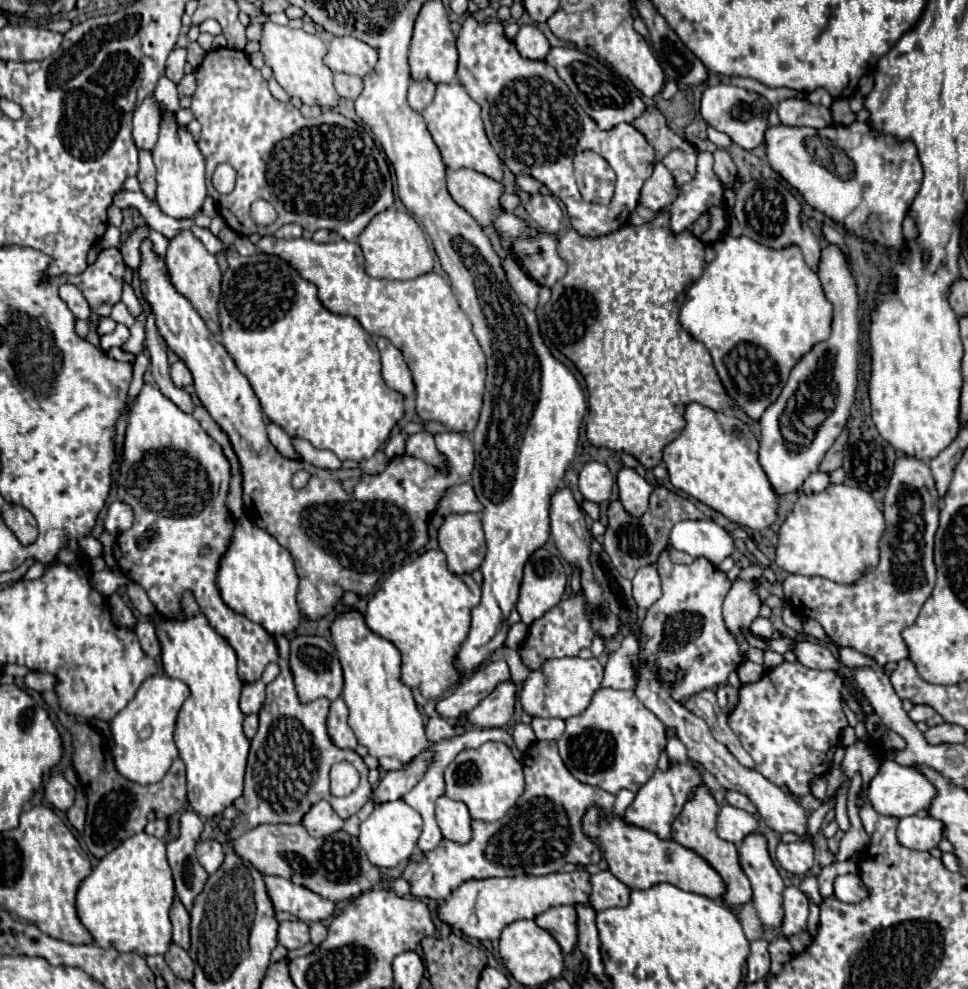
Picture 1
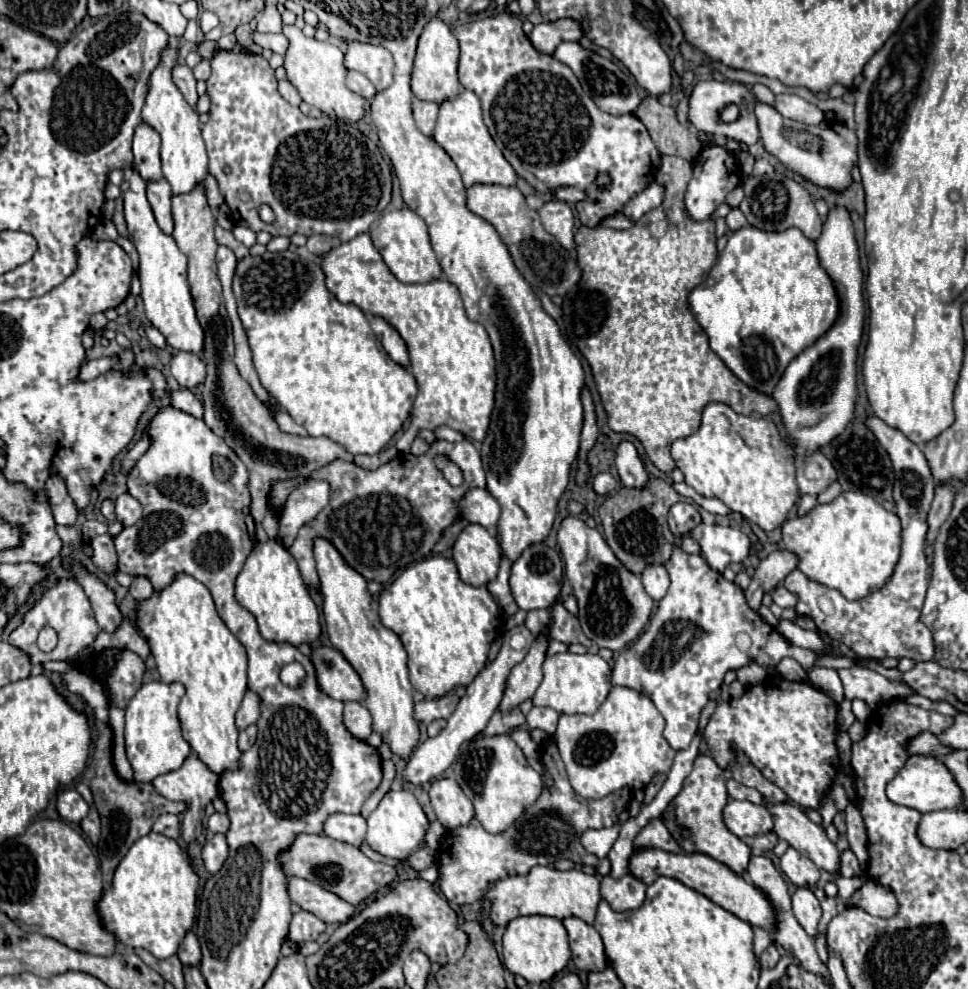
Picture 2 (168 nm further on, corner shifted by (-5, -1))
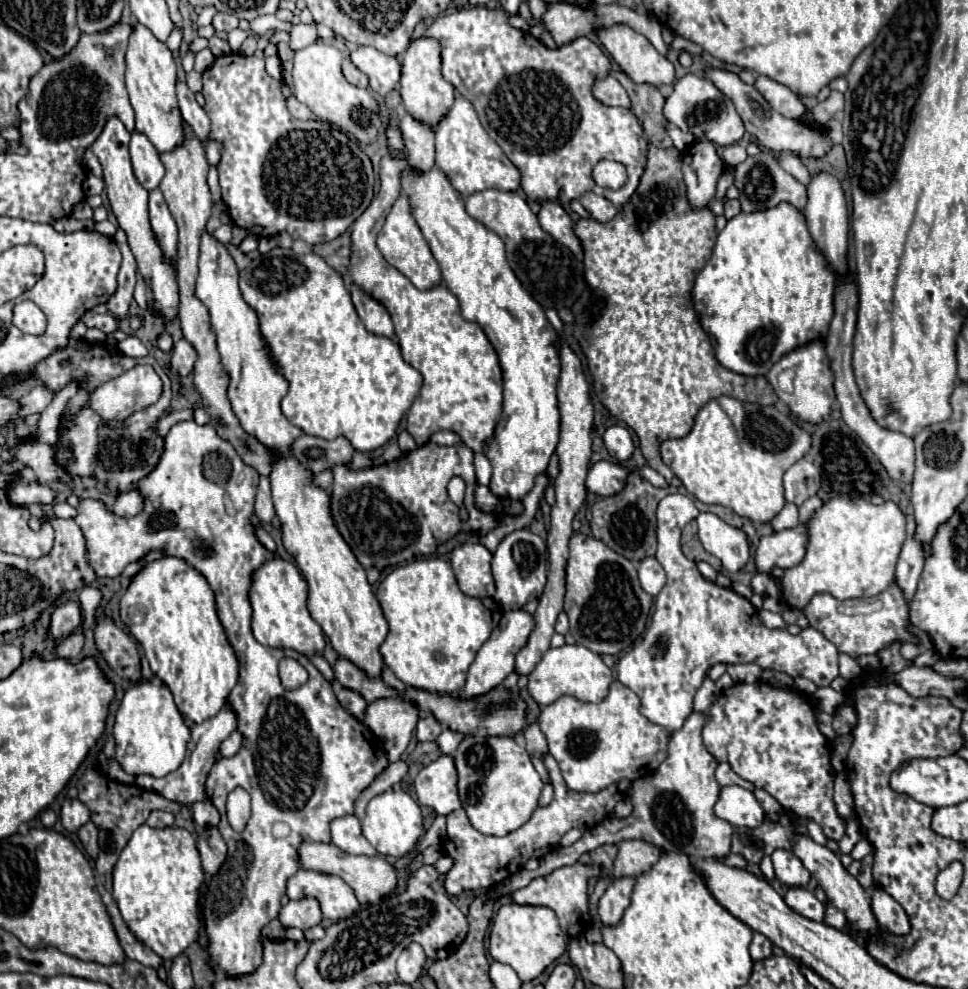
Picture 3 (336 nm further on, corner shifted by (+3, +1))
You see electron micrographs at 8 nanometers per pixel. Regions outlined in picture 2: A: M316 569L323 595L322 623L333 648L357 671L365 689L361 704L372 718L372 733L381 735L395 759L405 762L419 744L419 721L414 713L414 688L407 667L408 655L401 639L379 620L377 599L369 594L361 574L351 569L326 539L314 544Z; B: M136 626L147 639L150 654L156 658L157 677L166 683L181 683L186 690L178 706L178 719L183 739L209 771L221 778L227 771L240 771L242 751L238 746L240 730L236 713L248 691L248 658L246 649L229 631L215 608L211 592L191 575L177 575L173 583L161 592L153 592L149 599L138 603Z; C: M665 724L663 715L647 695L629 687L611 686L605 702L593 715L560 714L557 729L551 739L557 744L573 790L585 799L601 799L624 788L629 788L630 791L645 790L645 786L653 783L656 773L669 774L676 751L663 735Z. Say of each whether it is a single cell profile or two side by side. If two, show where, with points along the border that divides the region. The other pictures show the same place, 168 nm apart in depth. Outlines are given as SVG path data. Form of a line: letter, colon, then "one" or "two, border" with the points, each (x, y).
A: one
B: one
C: one

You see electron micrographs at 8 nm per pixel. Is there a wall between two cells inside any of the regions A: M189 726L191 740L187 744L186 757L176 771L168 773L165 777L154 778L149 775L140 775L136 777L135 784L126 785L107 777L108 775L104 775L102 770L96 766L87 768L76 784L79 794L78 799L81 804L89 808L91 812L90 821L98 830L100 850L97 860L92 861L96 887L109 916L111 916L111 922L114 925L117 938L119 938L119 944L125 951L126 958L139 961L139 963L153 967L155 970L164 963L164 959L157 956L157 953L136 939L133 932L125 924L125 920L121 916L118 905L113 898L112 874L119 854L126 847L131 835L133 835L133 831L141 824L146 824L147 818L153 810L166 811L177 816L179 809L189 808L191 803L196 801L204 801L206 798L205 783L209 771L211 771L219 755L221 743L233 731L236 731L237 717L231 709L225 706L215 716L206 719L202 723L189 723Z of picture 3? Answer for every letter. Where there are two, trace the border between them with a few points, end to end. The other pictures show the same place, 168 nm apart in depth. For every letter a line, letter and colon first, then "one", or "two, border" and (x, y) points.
A: two, border (135, 784), (158, 792), (170, 800), (179, 802), (184, 807)

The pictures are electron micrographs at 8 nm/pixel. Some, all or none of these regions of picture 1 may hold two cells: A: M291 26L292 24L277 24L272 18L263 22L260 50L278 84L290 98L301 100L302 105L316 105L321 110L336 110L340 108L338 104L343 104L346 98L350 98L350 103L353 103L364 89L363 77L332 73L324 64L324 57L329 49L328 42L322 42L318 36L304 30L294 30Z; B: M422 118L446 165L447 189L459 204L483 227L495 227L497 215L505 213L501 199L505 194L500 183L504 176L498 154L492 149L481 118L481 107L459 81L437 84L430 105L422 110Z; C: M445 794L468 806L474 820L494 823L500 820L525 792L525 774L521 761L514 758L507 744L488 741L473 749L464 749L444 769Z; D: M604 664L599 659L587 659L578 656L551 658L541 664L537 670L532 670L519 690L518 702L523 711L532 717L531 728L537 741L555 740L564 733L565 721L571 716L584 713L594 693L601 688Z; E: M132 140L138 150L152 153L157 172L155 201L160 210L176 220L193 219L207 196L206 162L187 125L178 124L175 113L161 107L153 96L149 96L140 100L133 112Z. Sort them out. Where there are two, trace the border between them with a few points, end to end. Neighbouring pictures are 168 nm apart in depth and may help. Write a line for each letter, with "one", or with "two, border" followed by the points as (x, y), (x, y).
A: two, border (334, 73), (332, 83), (342, 101)
B: two, border (447, 169), (460, 169), (464, 167), (475, 169), (499, 182)
C: one
D: two, border (532, 717), (559, 717), (565, 720)
E: two, border (160, 106), (158, 108), (158, 137), (151, 150)

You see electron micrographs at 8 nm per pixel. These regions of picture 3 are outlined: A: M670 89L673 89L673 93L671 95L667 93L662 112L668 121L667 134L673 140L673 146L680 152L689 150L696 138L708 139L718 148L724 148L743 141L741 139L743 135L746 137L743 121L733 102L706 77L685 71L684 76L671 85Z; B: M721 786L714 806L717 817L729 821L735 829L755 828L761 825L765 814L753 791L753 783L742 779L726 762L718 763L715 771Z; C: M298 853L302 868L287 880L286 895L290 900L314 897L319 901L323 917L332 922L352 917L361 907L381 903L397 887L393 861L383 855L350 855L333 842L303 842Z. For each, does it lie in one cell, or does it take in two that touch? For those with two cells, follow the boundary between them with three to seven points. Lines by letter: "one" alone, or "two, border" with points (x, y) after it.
A: two, border (667, 122), (672, 122), (678, 128), (690, 132), (696, 137)
B: two, border (721, 786), (738, 784), (752, 791)
C: two, border (302, 868), (336, 874), (352, 890), (361, 906)

